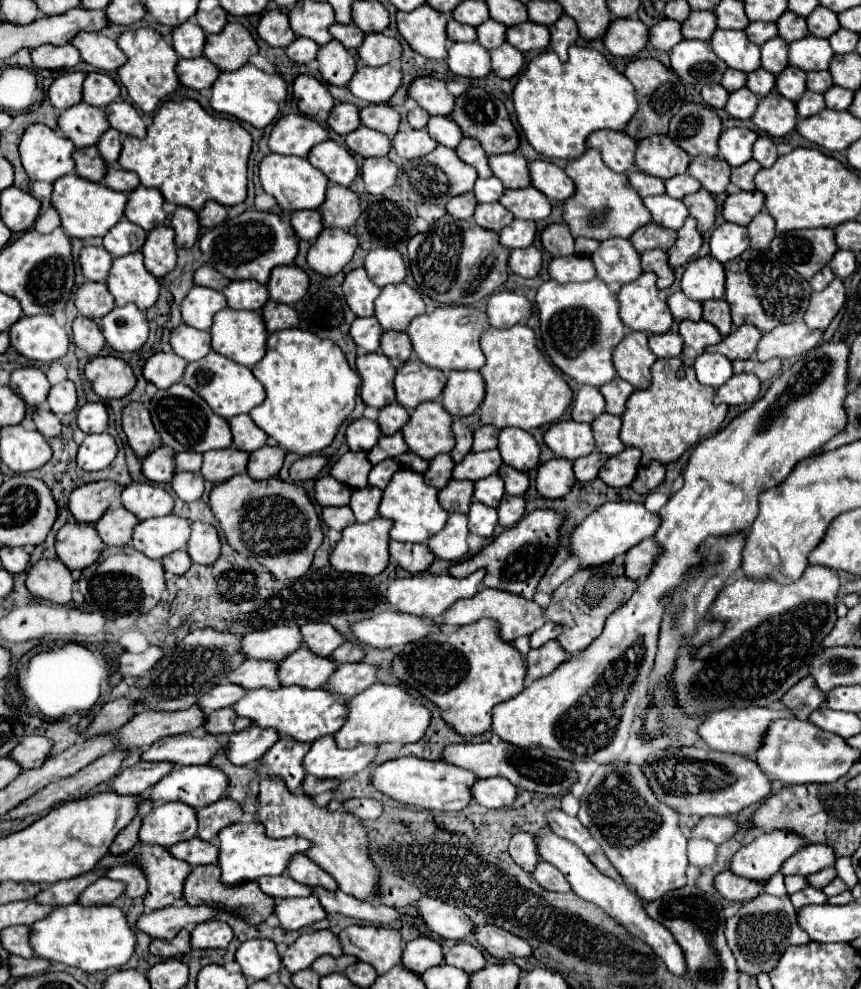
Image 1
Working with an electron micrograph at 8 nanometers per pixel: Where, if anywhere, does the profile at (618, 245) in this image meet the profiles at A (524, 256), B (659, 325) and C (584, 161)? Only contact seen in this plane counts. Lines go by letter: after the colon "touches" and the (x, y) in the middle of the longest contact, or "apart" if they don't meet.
A: apart
B: touches (629, 282)
C: touches (613, 237)

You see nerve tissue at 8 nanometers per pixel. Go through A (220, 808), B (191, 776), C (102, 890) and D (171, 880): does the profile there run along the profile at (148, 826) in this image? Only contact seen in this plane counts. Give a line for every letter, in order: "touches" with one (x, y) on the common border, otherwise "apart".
A: touches (197, 822)
B: touches (177, 801)
C: apart
D: touches (153, 844)

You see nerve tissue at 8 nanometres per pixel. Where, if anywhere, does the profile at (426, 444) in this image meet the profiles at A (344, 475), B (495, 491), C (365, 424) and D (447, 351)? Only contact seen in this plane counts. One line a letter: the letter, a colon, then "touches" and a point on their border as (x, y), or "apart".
A: apart
B: apart
C: apart
D: apart

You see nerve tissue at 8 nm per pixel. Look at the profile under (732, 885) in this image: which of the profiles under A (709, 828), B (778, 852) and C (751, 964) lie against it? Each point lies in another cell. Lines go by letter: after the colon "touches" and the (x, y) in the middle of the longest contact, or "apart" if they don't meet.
A: apart
B: touches (746, 877)
C: touches (752, 898)

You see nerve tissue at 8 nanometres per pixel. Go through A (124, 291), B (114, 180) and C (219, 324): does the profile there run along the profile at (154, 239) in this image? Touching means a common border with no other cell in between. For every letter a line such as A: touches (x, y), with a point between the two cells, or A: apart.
A: touches (145, 266)
B: apart
C: apart

